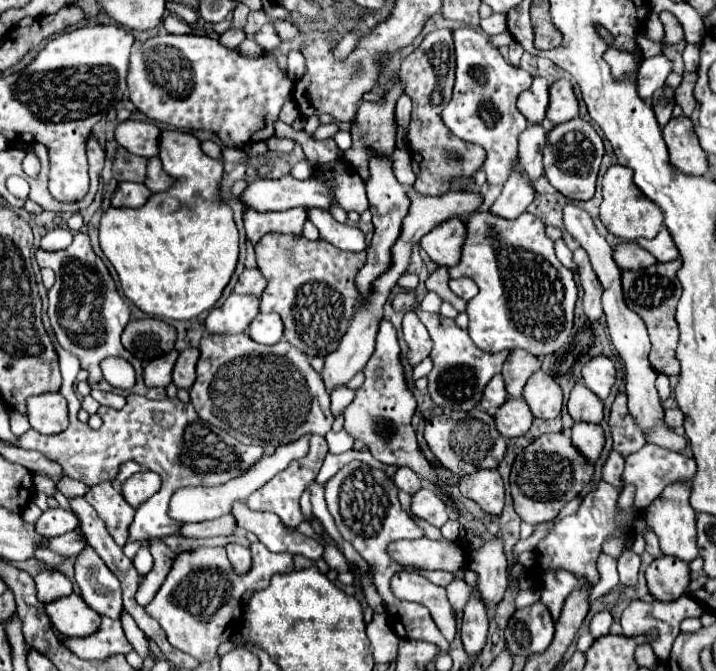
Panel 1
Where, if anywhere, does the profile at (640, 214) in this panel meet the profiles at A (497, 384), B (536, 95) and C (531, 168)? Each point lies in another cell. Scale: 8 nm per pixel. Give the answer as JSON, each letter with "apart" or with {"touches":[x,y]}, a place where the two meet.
{"A":"apart","B":"apart","C":"apart"}

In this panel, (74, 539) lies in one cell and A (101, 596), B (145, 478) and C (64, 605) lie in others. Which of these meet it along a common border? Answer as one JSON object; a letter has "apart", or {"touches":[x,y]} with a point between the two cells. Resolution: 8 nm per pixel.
{"A":{"touches":[81,551]},"B":"apart","C":"apart"}

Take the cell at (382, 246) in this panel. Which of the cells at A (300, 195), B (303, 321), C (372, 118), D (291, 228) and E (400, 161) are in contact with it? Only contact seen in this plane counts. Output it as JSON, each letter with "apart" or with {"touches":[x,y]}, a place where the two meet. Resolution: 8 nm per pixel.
{"A":{"touches":[366,195]},"B":{"touches":[357,273]},"C":{"touches":[368,161]},"D":"apart","E":{"touches":[394,174]}}

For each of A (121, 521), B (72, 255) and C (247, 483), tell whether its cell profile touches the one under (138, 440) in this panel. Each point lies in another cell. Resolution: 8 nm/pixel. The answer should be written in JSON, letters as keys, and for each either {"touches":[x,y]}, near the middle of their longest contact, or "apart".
{"A":{"touches":[130,524]},"B":{"touches":[68,351]},"C":{"touches":[205,485]}}

